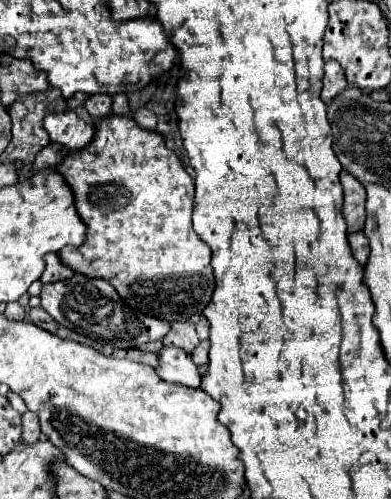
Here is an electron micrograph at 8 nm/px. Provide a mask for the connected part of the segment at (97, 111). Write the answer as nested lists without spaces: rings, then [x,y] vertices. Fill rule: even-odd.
[[[90,95],[86,99],[86,103],[84,103],[84,109],[90,113],[90,117],[94,121],[98,121],[98,119],[102,119],[106,115],[112,115],[110,105],[112,105],[112,97],[110,95]]]

